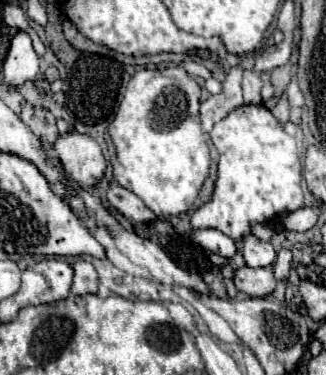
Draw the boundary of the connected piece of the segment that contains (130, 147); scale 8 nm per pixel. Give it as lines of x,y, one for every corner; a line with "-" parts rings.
166,67
166,69
142,69
134,73
124,93
124,99
118,105
116,117
110,123
110,137
116,145
116,161
114,161
114,179
134,195
138,195
156,215
170,217
188,211
210,169
210,151
206,143
206,135
200,129
198,119
198,103
200,103
200,85
192,75
184,71
184,67

